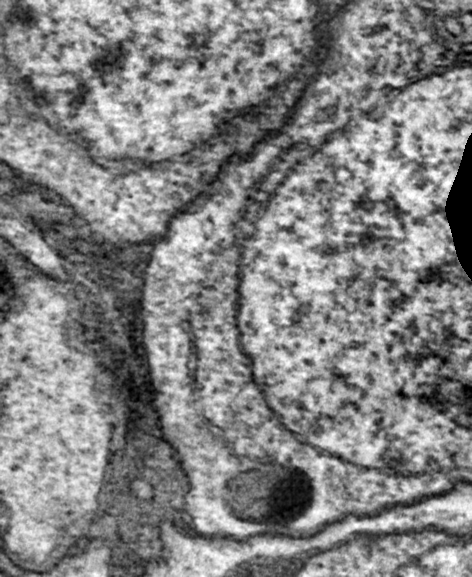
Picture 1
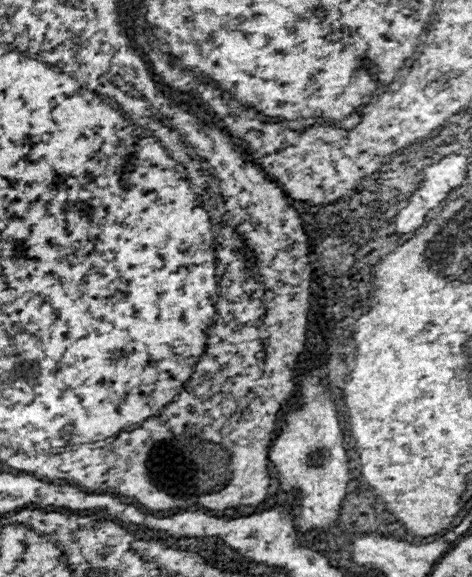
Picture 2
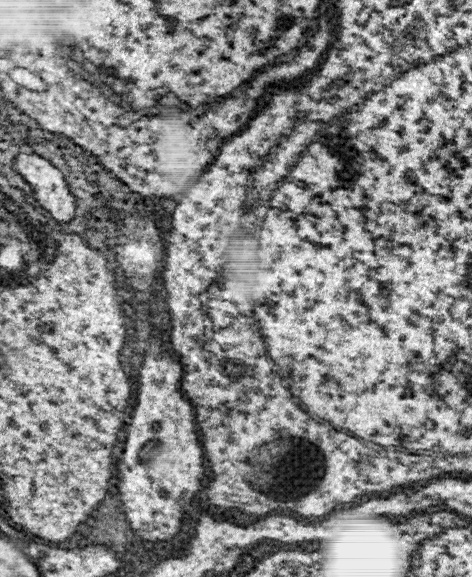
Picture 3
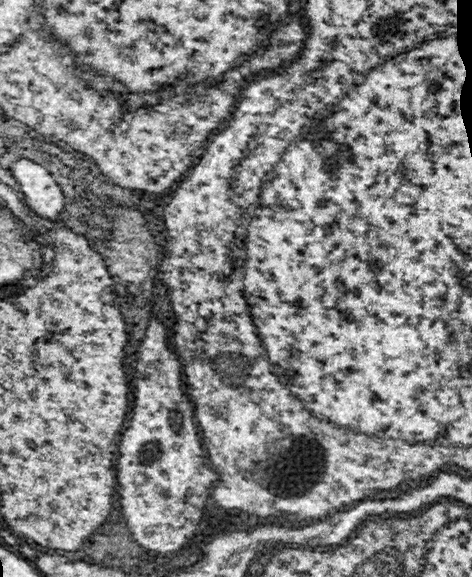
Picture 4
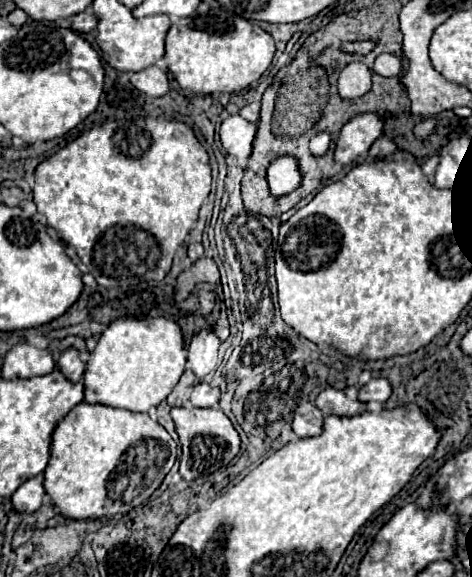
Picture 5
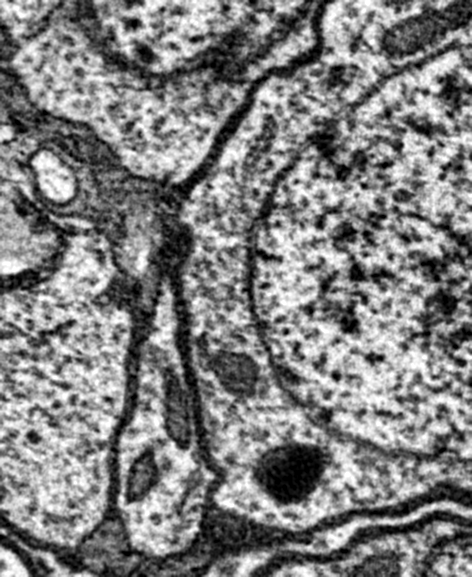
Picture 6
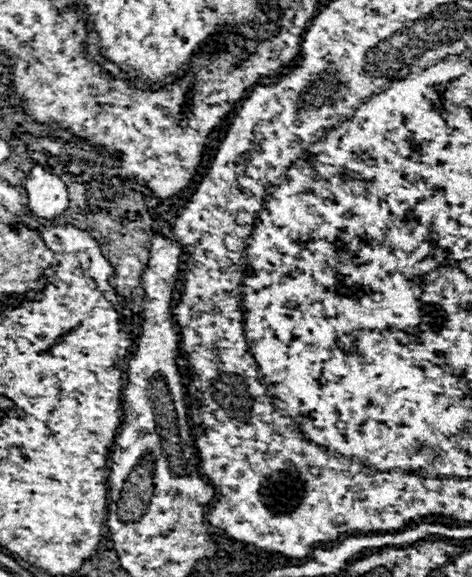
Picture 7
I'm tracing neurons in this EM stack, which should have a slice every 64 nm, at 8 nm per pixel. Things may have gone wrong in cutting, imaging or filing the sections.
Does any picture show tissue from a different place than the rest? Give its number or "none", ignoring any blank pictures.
5

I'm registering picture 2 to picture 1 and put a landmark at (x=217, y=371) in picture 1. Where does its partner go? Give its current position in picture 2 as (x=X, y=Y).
(x=239, y=341)

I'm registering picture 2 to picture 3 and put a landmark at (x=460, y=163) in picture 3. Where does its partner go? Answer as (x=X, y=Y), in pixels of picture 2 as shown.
(x=11, y=163)

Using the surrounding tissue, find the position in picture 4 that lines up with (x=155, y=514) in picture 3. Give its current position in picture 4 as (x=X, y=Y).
(x=159, y=516)

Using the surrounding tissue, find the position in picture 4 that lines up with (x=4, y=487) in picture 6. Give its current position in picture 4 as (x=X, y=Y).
(x=7, y=497)

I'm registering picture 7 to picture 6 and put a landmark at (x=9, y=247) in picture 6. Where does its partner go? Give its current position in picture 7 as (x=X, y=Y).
(x=0, y=267)

